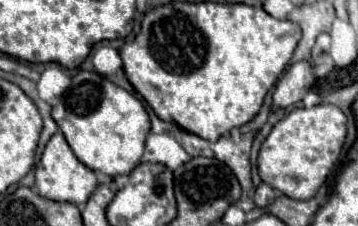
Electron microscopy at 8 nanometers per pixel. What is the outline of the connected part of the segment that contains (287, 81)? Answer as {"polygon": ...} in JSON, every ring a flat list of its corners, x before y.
{"polygon":[[296,62,292,64,282,78,278,80,274,94,272,94,272,110,294,106,304,98,304,94,312,88,314,74,310,62]]}

